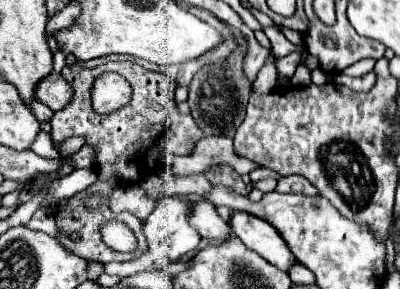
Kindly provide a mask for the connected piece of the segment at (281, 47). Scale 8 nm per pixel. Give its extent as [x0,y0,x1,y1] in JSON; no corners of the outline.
[261,27,299,57]

